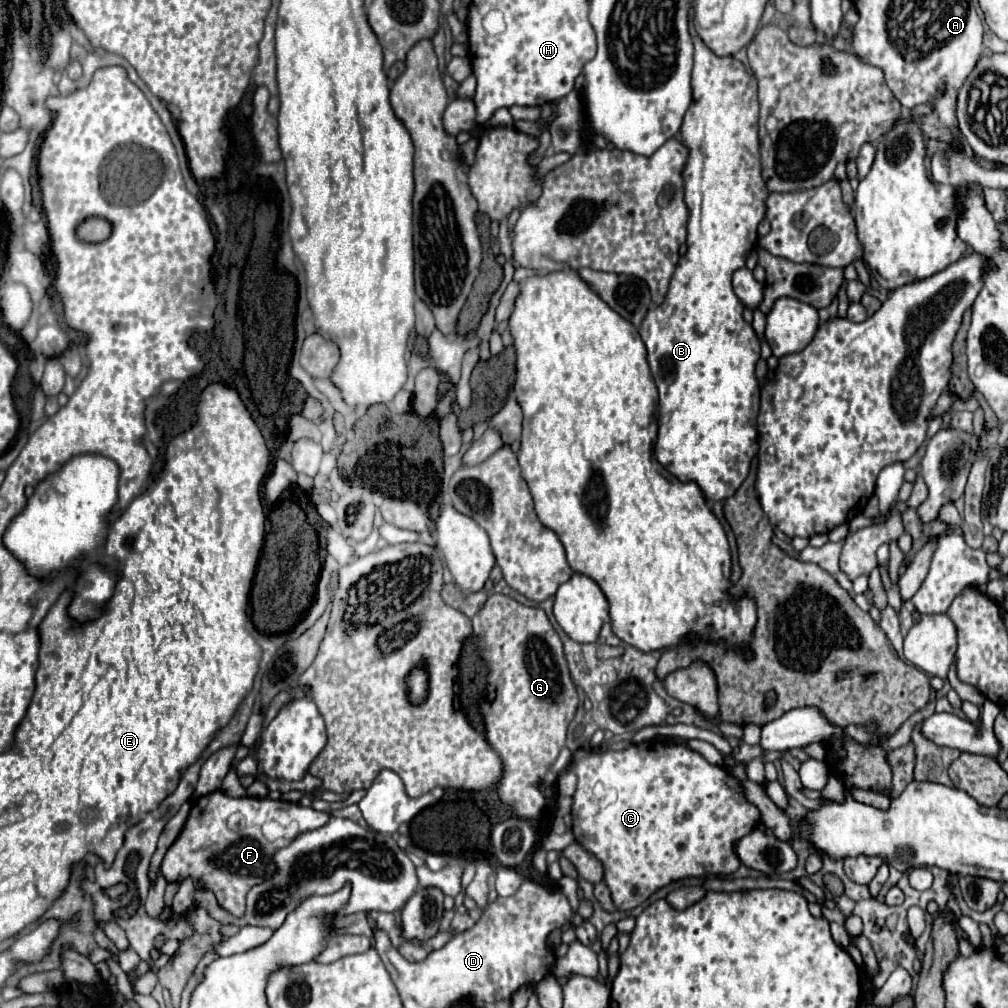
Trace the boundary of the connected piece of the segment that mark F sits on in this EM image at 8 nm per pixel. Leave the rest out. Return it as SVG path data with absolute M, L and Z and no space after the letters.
M216 790L192 804L182 832L162 860L162 876L166 878L166 882L184 882L190 876L198 886L214 892L218 904L224 910L242 918L246 908L246 894L252 886L262 884L264 880L270 880L274 876L276 864L272 862L272 856L280 848L288 846L288 840L268 842L264 838L262 824L268 820L296 820L302 832L310 832L324 826L328 822L328 814L300 806L296 802L252 796L232 798L222 790Z

